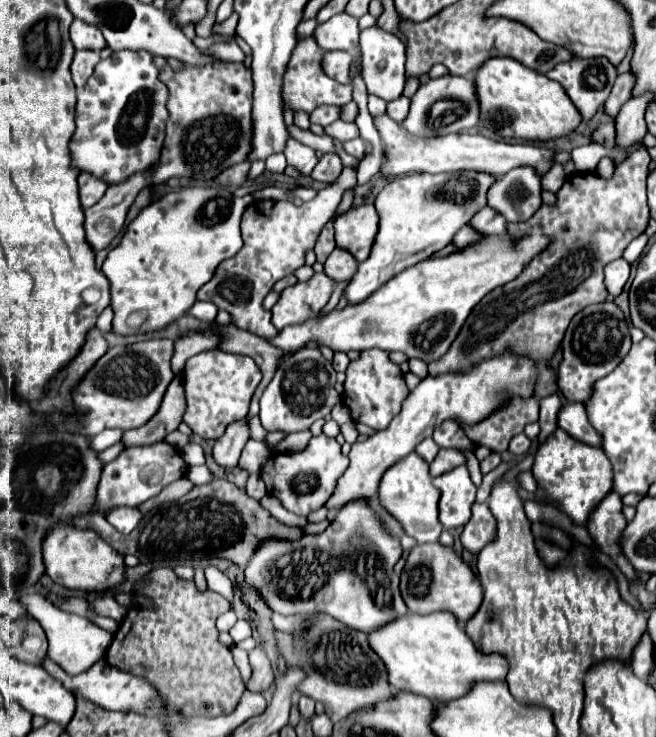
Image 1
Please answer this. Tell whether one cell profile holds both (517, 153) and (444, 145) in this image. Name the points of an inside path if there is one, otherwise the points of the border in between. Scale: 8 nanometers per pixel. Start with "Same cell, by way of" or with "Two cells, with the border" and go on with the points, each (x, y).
Same cell, by way of (480, 151)

